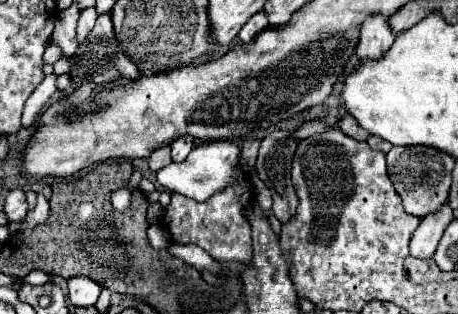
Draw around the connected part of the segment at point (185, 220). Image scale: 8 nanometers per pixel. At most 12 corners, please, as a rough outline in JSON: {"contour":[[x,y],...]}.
{"contour":[[248,179],[204,203],[172,193],[174,243],[216,261],[252,259]]}

